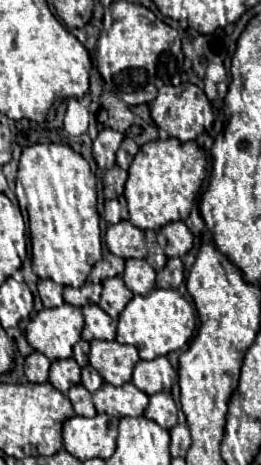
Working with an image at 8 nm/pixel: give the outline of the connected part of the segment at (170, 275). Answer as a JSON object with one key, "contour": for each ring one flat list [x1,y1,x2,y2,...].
{"contour":[[169,258,167,266,157,272,157,288,177,288,183,282,183,264,179,258]]}

